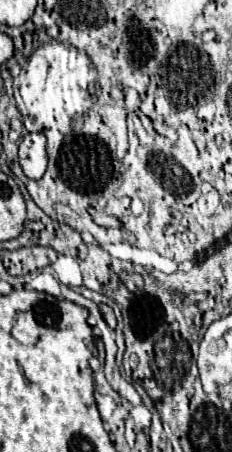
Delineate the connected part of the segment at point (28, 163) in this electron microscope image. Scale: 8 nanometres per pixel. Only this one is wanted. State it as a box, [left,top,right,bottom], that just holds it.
[19,134,48,180]

